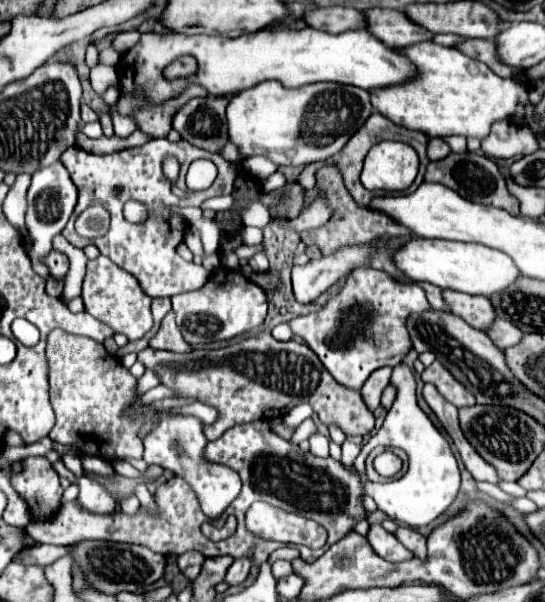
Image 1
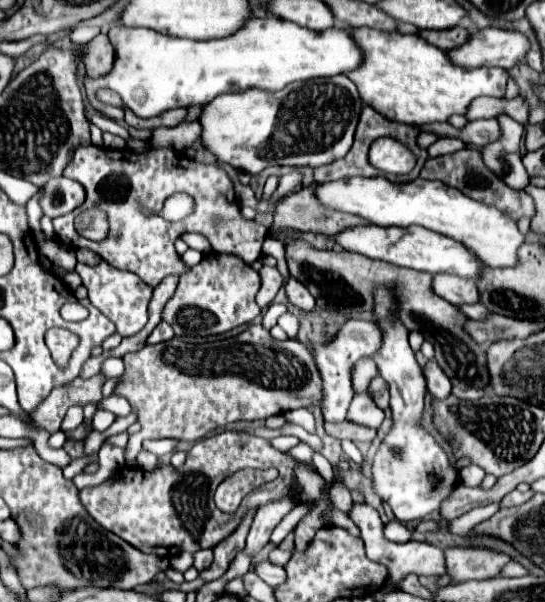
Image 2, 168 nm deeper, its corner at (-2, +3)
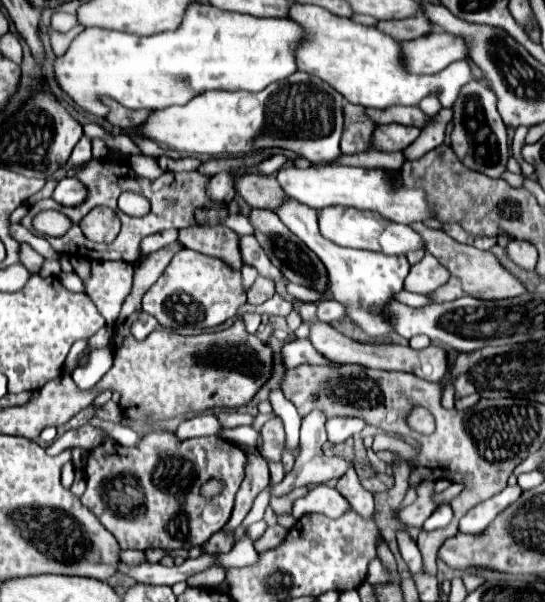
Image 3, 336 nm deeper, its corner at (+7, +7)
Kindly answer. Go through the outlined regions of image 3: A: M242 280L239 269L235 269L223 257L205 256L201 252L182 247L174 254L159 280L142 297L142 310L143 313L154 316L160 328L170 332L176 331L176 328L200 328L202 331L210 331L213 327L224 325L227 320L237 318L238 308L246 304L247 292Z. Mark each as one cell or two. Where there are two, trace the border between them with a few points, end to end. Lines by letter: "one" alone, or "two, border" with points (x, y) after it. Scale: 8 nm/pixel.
A: one

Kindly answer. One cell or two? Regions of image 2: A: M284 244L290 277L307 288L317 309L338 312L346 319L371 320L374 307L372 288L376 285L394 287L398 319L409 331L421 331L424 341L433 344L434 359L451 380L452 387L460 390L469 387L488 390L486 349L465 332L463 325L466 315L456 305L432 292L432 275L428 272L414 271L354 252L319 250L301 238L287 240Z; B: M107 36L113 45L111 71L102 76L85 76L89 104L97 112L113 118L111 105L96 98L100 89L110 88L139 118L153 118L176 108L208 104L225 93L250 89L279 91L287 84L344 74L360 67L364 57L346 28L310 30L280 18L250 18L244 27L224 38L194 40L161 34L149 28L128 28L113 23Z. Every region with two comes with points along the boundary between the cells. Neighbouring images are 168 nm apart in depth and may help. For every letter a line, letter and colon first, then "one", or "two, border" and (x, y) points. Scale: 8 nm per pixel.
A: one
B: one

